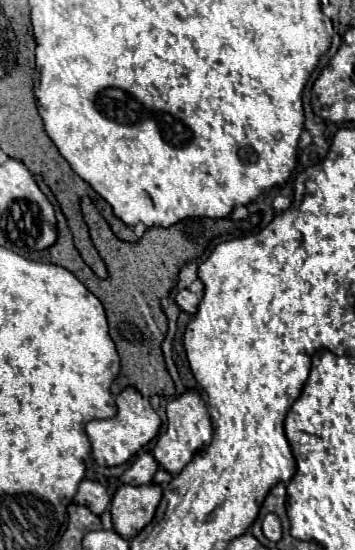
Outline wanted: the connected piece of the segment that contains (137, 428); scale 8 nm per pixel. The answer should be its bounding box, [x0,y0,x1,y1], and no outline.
[86,388,160,466]

